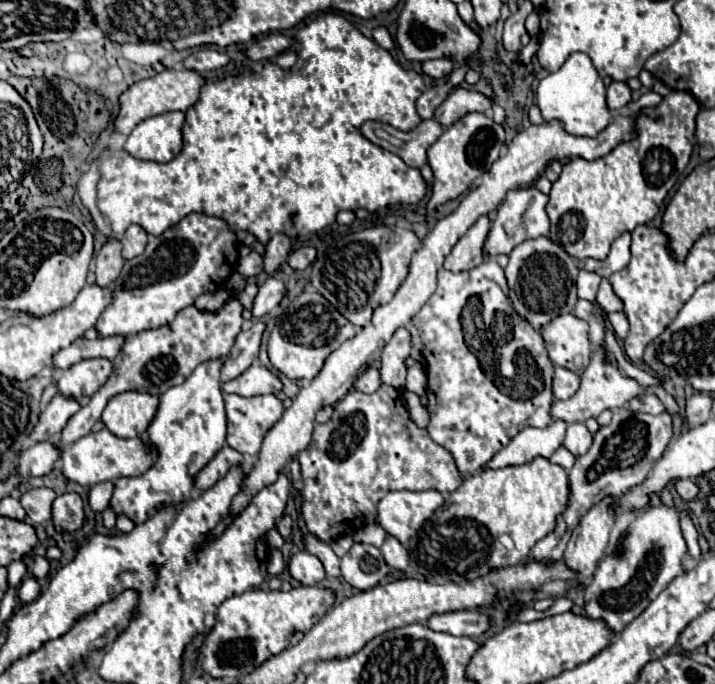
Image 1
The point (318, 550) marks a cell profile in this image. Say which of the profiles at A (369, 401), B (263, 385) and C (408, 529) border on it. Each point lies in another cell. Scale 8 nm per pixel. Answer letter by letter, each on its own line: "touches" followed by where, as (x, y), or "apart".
A: touches (317, 538)
B: apart
C: apart

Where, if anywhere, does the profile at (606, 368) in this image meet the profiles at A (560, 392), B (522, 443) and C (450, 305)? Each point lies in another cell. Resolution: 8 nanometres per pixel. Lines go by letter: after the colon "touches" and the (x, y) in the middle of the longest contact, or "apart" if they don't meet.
A: touches (571, 395)
B: touches (562, 420)
C: touches (550, 409)

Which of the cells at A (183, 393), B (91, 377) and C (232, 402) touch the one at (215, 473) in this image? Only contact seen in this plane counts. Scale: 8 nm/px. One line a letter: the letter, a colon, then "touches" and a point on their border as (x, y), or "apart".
A: touches (204, 465)
B: apart
C: touches (236, 450)

